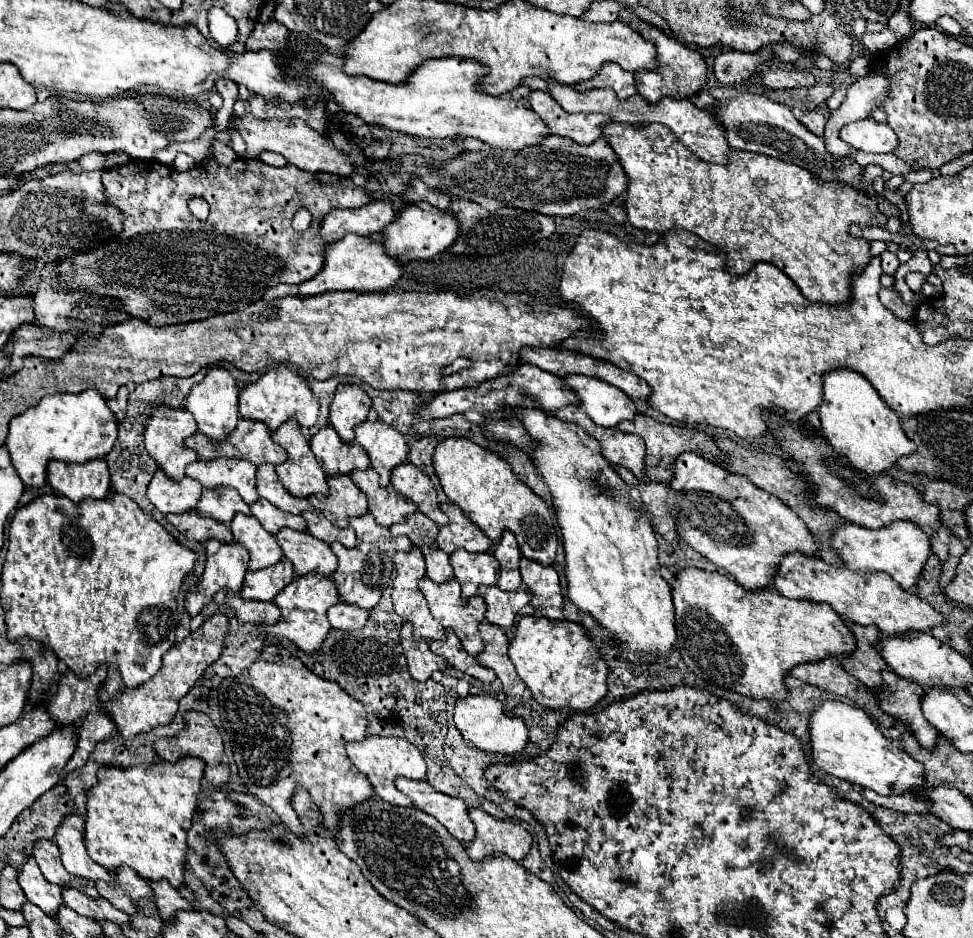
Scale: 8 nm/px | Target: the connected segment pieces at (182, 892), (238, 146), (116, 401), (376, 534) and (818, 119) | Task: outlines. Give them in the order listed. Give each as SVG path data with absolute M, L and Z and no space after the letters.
M167 879L149 881L149 883L151 883L153 895L155 895L157 911L163 917L163 921L173 919L175 911L179 911L179 909L193 909L193 905L191 905L193 893L191 891L187 891L187 889L175 889L175 887L169 885Z
M229 128L231 137L230 147L234 150L238 157L244 157L246 153L246 144L241 135L234 128Z
M121 385L121 387L119 387L119 391L117 391L117 395L115 395L113 399L109 399L109 401L107 401L109 409L117 413L117 419L119 419L119 421L121 421L121 419L125 417L125 407L127 407L127 395L129 395L127 387L125 387L125 385Z
M371 513L363 517L355 517L349 521L349 525L355 529L355 535L359 541L377 545L383 551L395 553L395 551L407 551L413 547L409 537L393 537L387 527L381 527Z
M811 111L811 113L805 113L799 121L801 121L807 129L811 129L815 135L823 137L823 129L825 129L825 123L827 123L825 115L821 115L821 113L817 113L817 111Z

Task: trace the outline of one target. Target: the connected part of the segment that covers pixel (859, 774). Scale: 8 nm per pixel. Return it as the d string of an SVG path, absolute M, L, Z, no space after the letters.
M823 701L809 717L809 731L813 761L829 775L873 789L879 795L903 795L925 785L923 765L911 759L899 745L885 739L871 717L857 707L839 701Z

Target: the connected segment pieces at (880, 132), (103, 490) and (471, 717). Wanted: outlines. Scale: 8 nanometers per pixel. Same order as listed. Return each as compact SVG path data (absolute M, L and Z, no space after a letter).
M875 119L855 121L847 125L839 137L849 147L865 153L893 153L897 147L895 131L885 123L877 123Z
M53 459L47 465L47 481L57 493L71 501L83 501L87 497L103 499L109 491L111 475L105 459L91 459L85 463Z
M467 695L455 703L455 727L465 741L483 751L521 753L527 745L527 727L521 717L507 717L503 705L493 695Z

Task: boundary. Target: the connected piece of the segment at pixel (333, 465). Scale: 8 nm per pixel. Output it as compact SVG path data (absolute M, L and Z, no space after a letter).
M331 425L319 429L319 433L309 439L309 445L327 475L349 475L353 469L369 467L367 451L355 441L341 441Z

